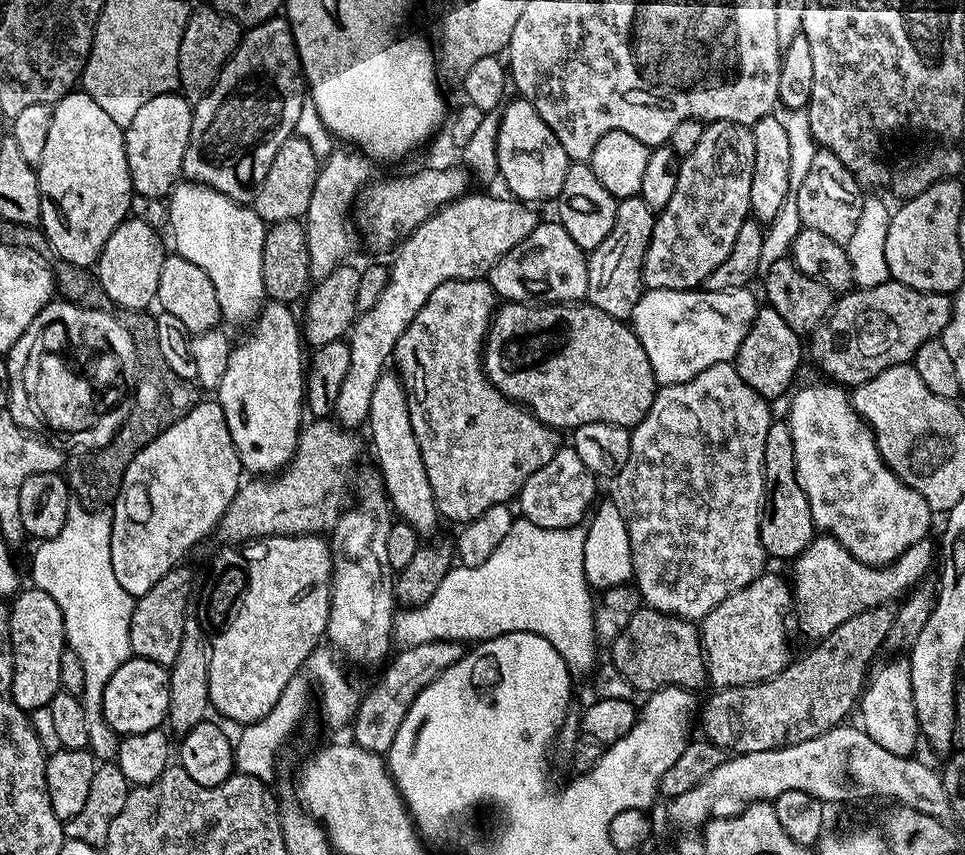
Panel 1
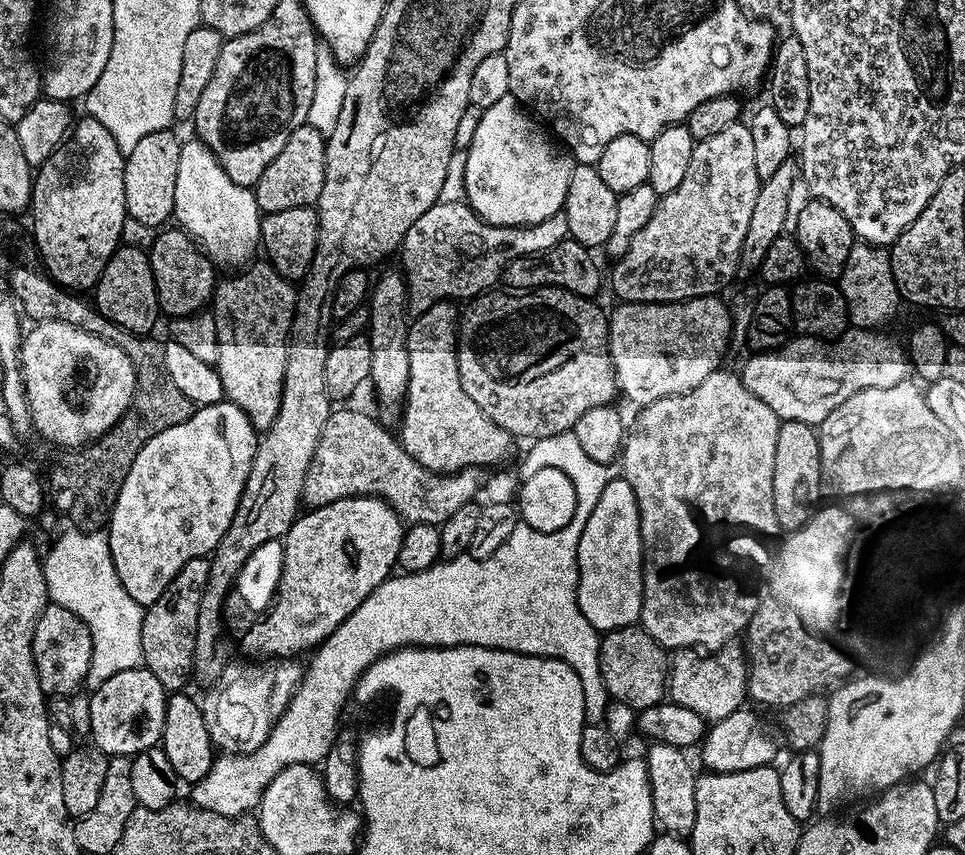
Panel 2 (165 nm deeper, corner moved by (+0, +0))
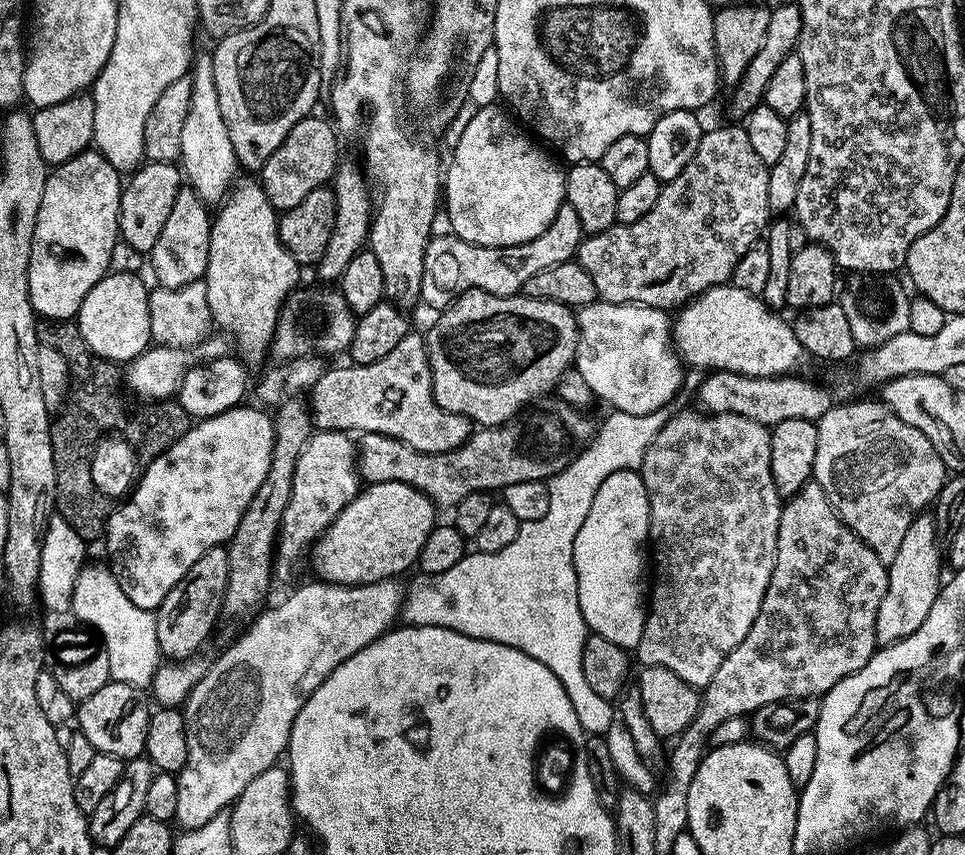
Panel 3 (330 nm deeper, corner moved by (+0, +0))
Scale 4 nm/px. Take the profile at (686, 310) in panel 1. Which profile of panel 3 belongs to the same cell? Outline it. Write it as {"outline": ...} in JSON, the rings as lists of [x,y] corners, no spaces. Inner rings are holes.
{"outline":[[[597,299],[596,303],[588,304],[584,308],[576,312],[576,325],[580,331],[580,341],[576,347],[576,359],[574,368],[581,372],[582,377],[586,378],[586,383],[593,391],[597,401],[605,400],[609,405],[609,409],[617,412],[625,412],[626,414],[650,414],[656,412],[659,408],[668,408],[671,400],[675,398],[676,391],[684,384],[685,365],[682,363],[672,338],[672,328],[670,327],[670,316],[663,308],[651,308],[645,304],[611,304],[605,300]]]}

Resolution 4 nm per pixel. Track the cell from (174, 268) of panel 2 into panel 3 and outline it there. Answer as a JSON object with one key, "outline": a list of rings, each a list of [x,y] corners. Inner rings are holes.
{"outline":[[[181,186],[178,198],[174,198],[170,218],[166,218],[166,226],[162,226],[162,234],[158,234],[158,242],[154,242],[150,253],[150,268],[152,264],[152,272],[156,275],[155,283],[159,287],[178,288],[204,279],[210,254],[212,222],[209,205],[205,204],[202,198],[198,198],[192,188]]]}

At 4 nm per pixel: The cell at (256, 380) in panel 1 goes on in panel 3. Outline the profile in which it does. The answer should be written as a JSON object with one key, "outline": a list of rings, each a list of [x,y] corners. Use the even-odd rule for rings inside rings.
{"outline":[[[240,178],[233,183],[226,199],[219,205],[220,213],[215,213],[210,230],[210,254],[203,282],[206,286],[206,298],[210,302],[213,325],[221,333],[227,334],[235,349],[237,346],[241,351],[238,354],[239,359],[245,365],[253,366],[252,364],[262,363],[264,354],[266,356],[269,353],[282,306],[301,283],[302,265],[294,259],[290,250],[286,250],[286,246],[282,246],[278,213],[274,206],[270,206],[270,198],[266,198],[259,179],[248,179],[252,180]]]}

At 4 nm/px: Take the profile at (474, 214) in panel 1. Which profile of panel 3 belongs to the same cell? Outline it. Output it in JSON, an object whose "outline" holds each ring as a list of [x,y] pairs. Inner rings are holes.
{"outline":[[[565,202],[560,205],[558,214],[554,214],[551,226],[538,234],[538,238],[509,248],[487,248],[466,242],[455,234],[447,235],[436,234],[428,241],[422,266],[420,299],[435,310],[447,308],[457,296],[472,288],[499,296],[523,293],[526,282],[530,282],[534,274],[542,274],[542,270],[550,270],[550,266],[573,259],[579,253],[580,242],[586,233],[582,230],[582,222],[578,222],[574,206]]]}

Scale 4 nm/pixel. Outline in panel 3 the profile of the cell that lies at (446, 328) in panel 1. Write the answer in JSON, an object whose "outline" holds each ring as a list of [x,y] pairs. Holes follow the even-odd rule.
{"outline":[[[409,330],[406,338],[378,362],[352,364],[348,368],[329,367],[314,382],[310,393],[310,411],[312,423],[322,432],[347,432],[349,434],[367,434],[377,432],[390,438],[398,438],[419,452],[449,452],[461,448],[474,431],[471,420],[453,412],[442,410],[432,393],[432,375],[428,365],[428,346],[423,335]]]}

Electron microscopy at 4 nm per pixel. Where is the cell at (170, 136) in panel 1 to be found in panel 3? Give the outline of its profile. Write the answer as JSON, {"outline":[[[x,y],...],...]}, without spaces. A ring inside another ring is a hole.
{"outline":[[[153,160],[141,163],[140,167],[127,177],[120,194],[119,239],[134,246],[134,250],[151,253],[154,242],[158,242],[158,234],[162,234],[162,226],[166,226],[166,218],[170,218],[174,198],[178,198],[181,186],[182,172],[176,164]]]}

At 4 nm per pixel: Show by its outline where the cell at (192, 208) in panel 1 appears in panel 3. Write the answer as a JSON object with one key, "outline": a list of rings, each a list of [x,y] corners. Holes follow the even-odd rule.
{"outline":[[[197,55],[190,75],[190,110],[186,114],[186,123],[182,125],[184,149],[180,152],[178,164],[187,187],[192,188],[205,204],[216,206],[227,197],[237,179],[238,165],[234,146],[230,143],[230,130],[226,130],[226,122],[222,122],[222,109],[218,107],[218,89],[214,87],[211,55]]]}

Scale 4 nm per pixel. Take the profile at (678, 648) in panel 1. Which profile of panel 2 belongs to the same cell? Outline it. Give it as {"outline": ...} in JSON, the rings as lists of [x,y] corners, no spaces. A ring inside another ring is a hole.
{"outline":[[[643,627],[618,628],[601,635],[602,682],[606,682],[609,697],[626,702],[626,706],[639,710],[661,703],[666,696],[669,663],[669,653]]]}

